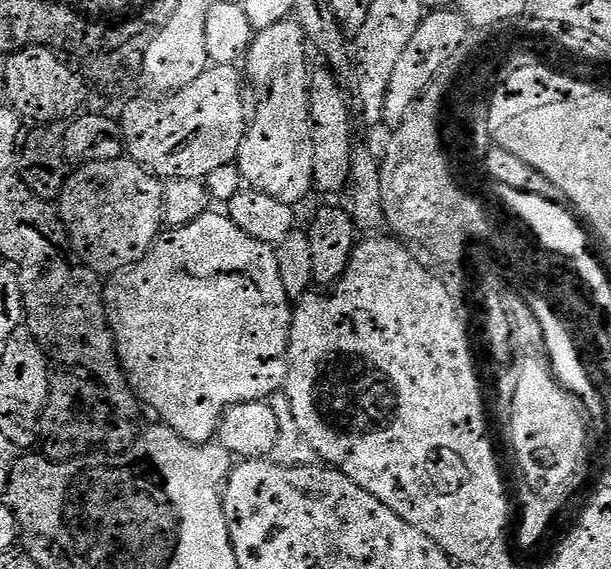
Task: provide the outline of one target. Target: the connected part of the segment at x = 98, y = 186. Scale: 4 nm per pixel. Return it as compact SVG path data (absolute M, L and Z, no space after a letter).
M130 157L87 161L80 167L80 171L68 174L57 200L59 217L71 237L71 246L96 273L119 273L134 267L160 238L165 223L164 184Z

